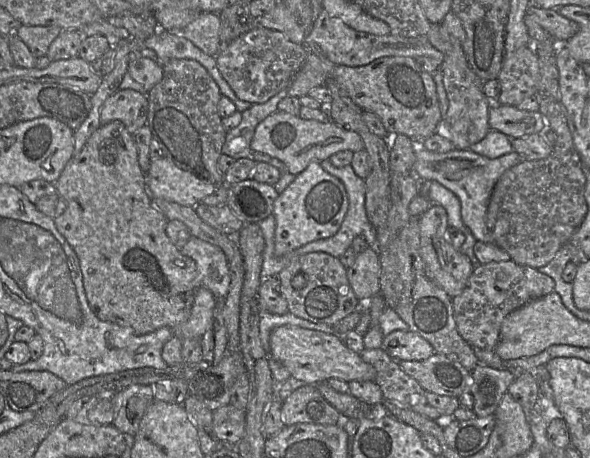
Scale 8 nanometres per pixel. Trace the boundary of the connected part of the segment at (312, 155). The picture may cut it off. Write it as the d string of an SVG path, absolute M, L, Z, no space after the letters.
M276 111L261 121L254 132L250 145L252 152L267 154L286 165L286 171L298 175L311 162L320 163L340 151L364 150L362 138L355 132L339 127L333 121L319 122L303 119L284 111Z

